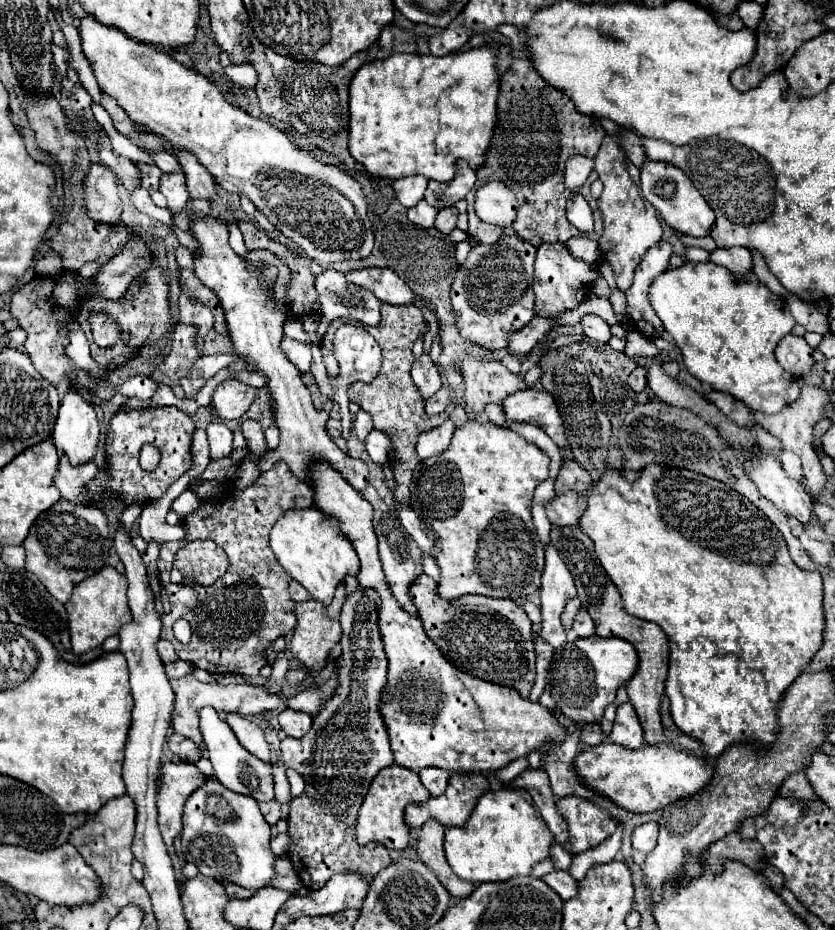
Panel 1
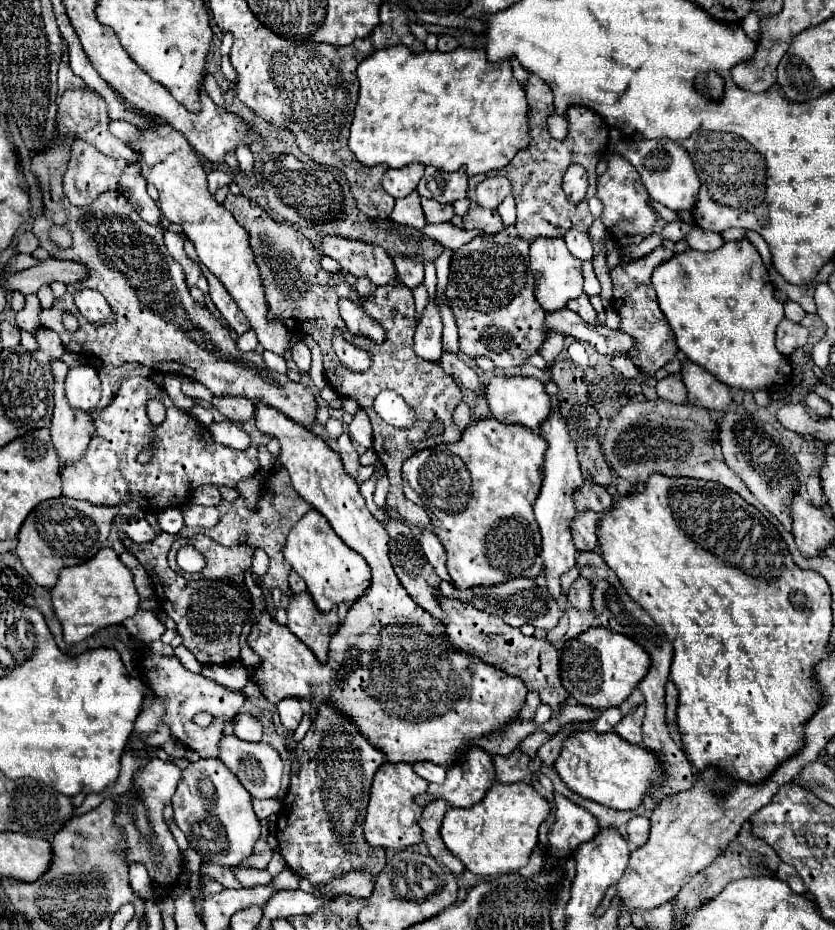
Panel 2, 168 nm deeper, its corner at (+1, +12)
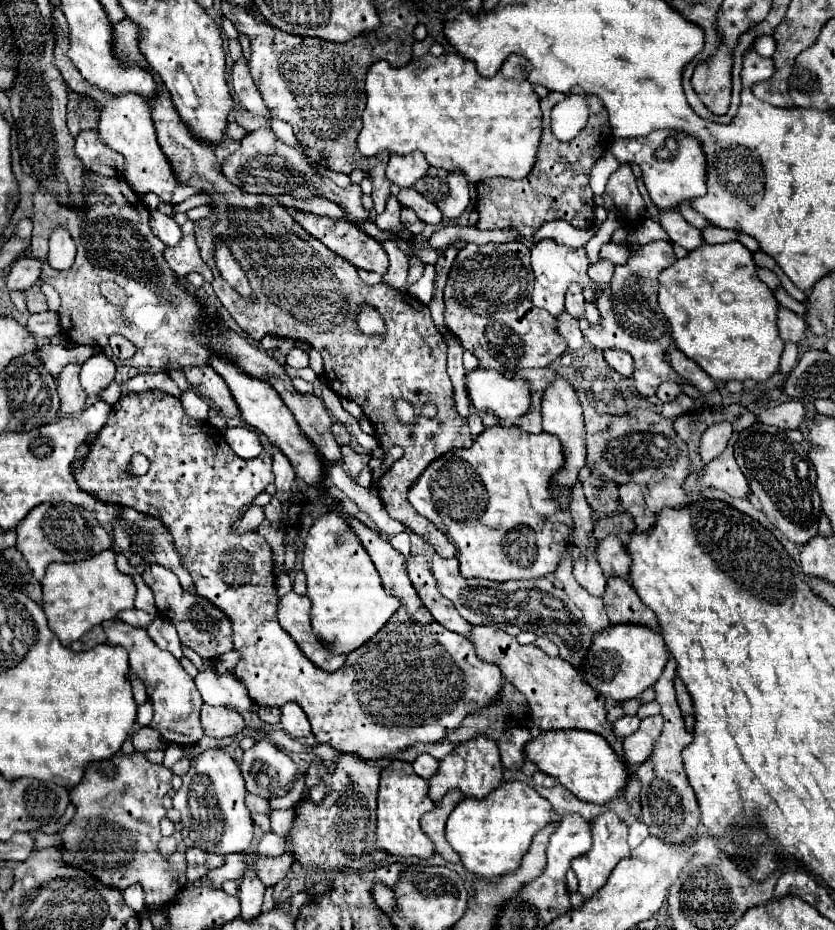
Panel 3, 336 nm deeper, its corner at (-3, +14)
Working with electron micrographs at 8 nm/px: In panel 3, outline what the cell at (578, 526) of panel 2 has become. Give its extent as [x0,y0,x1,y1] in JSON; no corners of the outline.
[598,534,632,580]

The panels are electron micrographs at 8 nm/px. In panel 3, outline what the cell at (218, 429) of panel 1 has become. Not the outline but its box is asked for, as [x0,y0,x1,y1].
[224,426,264,460]

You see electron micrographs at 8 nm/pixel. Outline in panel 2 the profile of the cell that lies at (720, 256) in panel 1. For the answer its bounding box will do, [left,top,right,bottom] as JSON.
[686,228,724,252]

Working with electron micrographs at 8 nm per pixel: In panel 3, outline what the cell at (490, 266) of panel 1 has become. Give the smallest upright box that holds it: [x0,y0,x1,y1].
[444,242,568,376]

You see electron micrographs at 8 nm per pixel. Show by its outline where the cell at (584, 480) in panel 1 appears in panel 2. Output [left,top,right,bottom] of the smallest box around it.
[574,484,612,512]

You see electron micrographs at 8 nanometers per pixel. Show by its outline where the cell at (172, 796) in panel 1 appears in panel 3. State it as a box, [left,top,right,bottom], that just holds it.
[58,752,188,910]

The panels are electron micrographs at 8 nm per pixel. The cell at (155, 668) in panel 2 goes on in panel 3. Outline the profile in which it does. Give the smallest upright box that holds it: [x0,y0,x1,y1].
[102,618,202,746]

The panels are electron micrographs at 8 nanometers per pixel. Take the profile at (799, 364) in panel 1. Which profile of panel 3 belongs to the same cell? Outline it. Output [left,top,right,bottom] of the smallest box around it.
[778,308,806,342]

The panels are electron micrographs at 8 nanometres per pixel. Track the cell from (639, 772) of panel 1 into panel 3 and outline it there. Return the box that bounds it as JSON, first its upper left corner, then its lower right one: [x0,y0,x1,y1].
[524,730,628,804]

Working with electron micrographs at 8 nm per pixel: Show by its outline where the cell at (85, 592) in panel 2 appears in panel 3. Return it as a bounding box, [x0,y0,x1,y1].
[42,550,136,646]

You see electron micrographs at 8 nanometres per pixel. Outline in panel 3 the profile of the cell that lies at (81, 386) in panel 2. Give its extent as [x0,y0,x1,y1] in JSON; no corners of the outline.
[80,352,116,396]

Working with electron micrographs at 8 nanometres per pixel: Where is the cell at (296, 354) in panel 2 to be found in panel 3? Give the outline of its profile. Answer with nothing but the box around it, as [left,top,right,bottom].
[286,348,308,368]

